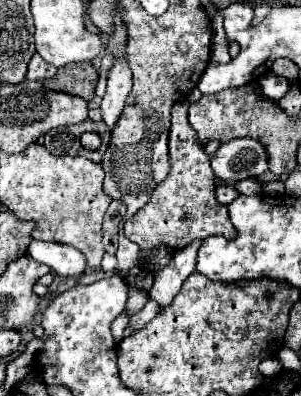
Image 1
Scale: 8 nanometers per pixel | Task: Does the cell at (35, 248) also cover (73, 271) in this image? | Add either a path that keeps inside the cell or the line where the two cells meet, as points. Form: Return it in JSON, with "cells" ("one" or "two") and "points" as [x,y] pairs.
{"cells":"one","points":[[56,261]]}

